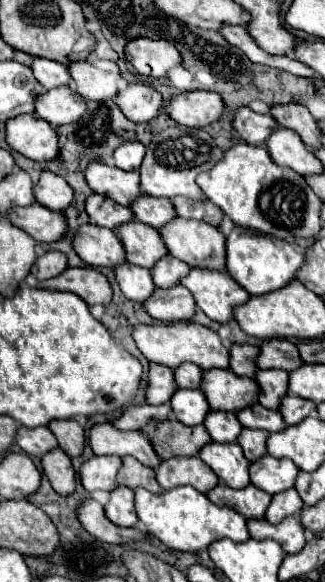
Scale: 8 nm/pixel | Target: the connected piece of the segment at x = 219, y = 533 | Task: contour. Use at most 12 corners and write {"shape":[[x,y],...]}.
{"shape":[[192,486],[142,488],[136,512],[172,550],[246,542],[246,518]]}

